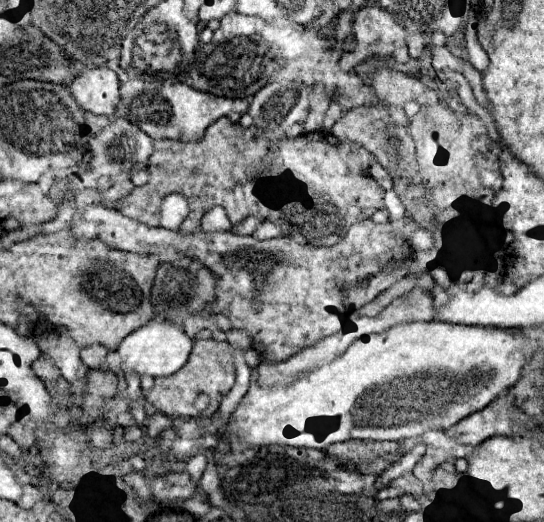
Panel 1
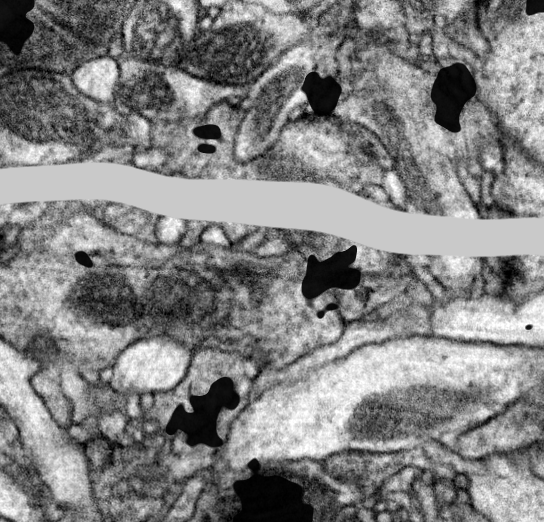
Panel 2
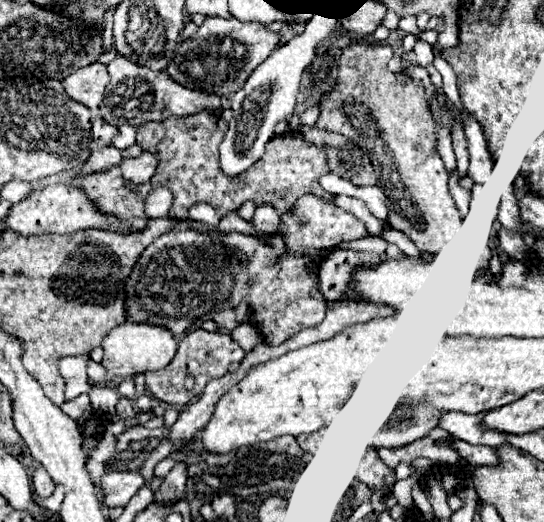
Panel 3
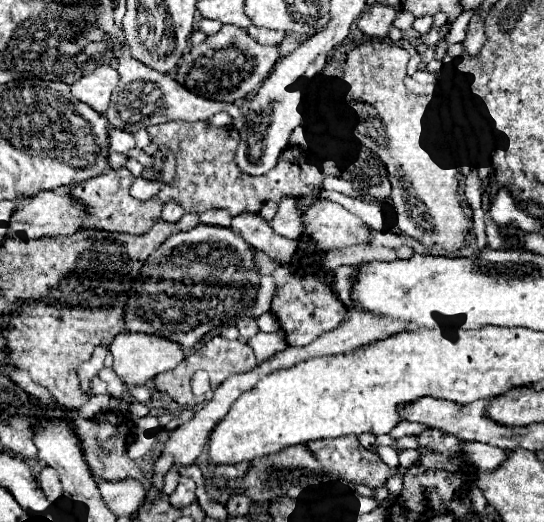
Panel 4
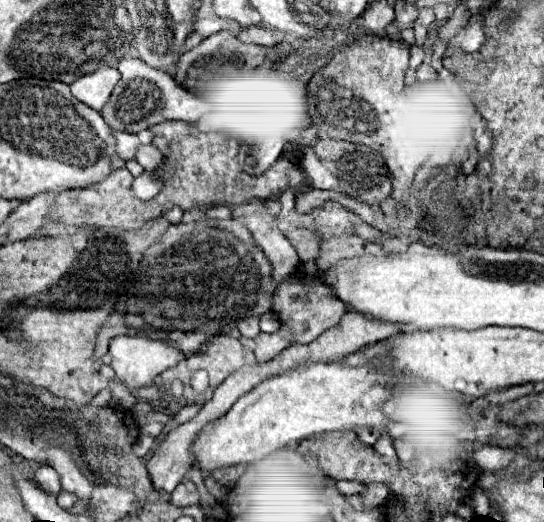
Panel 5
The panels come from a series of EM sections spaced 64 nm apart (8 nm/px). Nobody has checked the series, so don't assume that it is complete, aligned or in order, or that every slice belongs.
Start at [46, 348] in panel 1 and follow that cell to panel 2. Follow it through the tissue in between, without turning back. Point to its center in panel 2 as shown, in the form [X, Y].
[75, 388]

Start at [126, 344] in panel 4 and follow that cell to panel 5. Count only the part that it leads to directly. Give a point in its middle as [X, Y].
[137, 362]

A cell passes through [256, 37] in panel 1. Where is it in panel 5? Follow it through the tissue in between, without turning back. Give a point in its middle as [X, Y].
[221, 65]

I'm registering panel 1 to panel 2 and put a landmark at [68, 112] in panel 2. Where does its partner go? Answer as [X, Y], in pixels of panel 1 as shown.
[67, 125]

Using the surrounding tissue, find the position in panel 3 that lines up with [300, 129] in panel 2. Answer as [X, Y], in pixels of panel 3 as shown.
[283, 142]

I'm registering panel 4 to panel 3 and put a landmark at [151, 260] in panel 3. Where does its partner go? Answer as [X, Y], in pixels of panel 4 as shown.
[162, 266]

